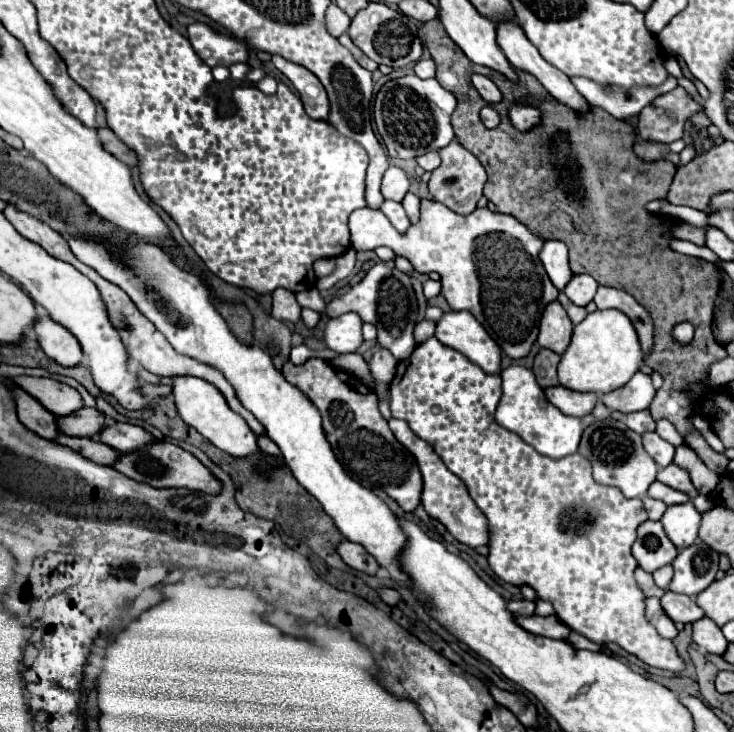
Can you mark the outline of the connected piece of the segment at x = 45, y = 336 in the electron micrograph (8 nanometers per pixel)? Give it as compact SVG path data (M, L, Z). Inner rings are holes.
M48 316L38 318L34 324L38 334L38 342L48 358L62 366L80 366L82 364L82 348L76 338L64 330L60 324L50 320Z

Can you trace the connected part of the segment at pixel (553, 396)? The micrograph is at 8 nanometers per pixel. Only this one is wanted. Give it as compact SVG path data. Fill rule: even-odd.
M562 386L548 388L546 396L556 408L560 408L560 412L568 416L576 416L576 418L584 418L586 414L590 414L598 402L598 394L590 394L590 392L582 394Z

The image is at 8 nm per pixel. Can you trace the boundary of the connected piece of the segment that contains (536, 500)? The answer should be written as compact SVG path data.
M434 336L428 338L426 342L418 344L418 348L410 354L408 360L402 360L398 362L398 372L396 372L396 378L390 382L388 386L388 402L390 402L390 410L392 410L392 418L400 418L404 420L410 430L422 438L424 442L428 442L436 454L442 458L442 462L446 464L446 468L456 474L468 488L468 494L470 498L476 502L476 506L482 510L482 514L488 518L488 534L490 534L490 542L488 542L488 548L490 548L490 554L488 554L488 564L490 568L494 570L494 574L498 578L502 578L504 582L508 584L514 584L514 586L530 586L536 590L538 598L540 600L548 600L554 604L554 610L556 610L556 616L566 624L570 626L572 630L584 634L586 638L590 638L592 642L598 642L598 644L604 644L604 642L614 642L618 644L622 650L626 650L628 654L636 656L638 660L642 660L644 664L652 666L652 668L660 668L660 670L670 670L670 672L682 672L686 668L684 660L678 656L676 652L676 646L672 640L666 640L662 638L656 628L648 622L646 618L646 608L644 608L644 592L640 590L640 586L636 584L634 580L634 570L638 566L636 558L632 556L630 548L636 540L636 528L648 520L646 516L646 510L644 510L644 504L640 498L634 498L634 500L628 500L622 496L622 492L618 488L612 488L612 486L602 486L602 484L596 484L594 478L592 478L592 466L590 462L580 456L578 452L568 456L568 458L560 458L560 460L552 460L552 458L546 458L542 454L538 454L532 446L528 446L520 436L516 436L514 432L502 428L500 424L496 424L494 420L494 410L498 406L498 400L502 396L500 392L500 374L484 374L480 366L476 366L474 362L470 362L464 354L460 354L458 350L454 348L448 348L444 346L442 342L438 342Z

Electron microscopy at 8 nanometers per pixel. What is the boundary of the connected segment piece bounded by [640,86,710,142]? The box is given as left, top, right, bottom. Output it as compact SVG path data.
M676 88L670 94L656 98L640 112L640 126L650 128L656 126L656 136L652 130L654 140L680 140L682 138L682 124L690 119L697 129L710 126L710 120L704 114L701 105L690 100L684 88Z

